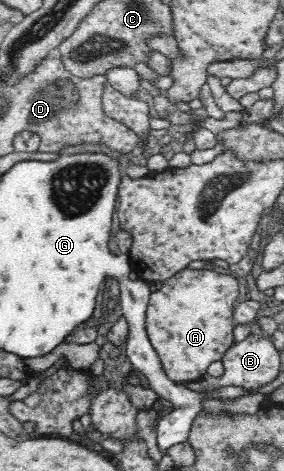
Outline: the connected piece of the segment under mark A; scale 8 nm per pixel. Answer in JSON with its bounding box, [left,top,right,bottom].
[145,267,239,385]

